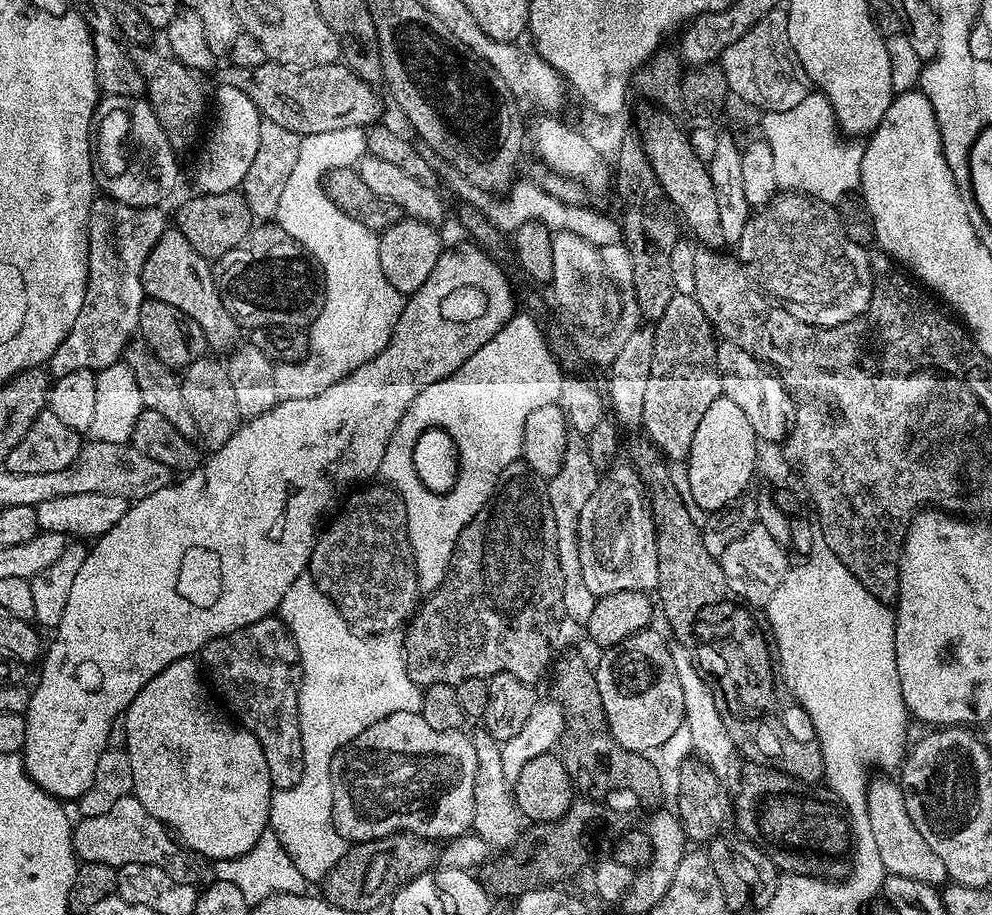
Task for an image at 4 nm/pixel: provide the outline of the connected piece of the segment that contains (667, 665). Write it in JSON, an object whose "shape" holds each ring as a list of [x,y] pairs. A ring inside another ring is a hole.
{"shape":[[[645,630],[643,632],[636,632],[630,638],[626,638],[622,642],[618,642],[614,646],[603,649],[599,653],[600,661],[594,664],[594,675],[598,682],[598,694],[602,694],[602,710],[604,717],[608,720],[608,731],[611,732],[612,737],[621,744],[627,752],[639,752],[641,754],[652,754],[655,748],[660,748],[676,731],[681,731],[682,725],[685,723],[685,714],[683,706],[682,682],[679,681],[678,673],[674,666],[674,658],[671,657],[671,650],[669,641],[664,641],[658,633],[653,630]]]}

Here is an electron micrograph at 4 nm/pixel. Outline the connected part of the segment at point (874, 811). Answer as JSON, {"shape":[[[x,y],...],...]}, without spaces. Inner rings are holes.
{"shape":[[[873,779],[869,783],[868,813],[870,814],[870,830],[874,830],[874,843],[878,846],[878,854],[882,854],[885,873],[897,872],[933,886],[943,885],[949,879],[946,866],[942,866],[942,858],[938,858],[938,854],[930,850],[926,838],[922,838],[922,834],[918,834],[915,828],[906,827],[908,818],[906,802],[900,785],[895,779]]]}

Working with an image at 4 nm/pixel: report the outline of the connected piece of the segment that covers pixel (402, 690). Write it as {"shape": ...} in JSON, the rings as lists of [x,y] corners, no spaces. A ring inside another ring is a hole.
{"shape":[[[311,575],[300,576],[286,590],[278,609],[279,619],[288,627],[288,633],[300,651],[302,679],[300,682],[300,737],[302,738],[302,778],[289,788],[273,791],[268,822],[270,829],[285,847],[290,859],[302,877],[309,882],[323,881],[331,868],[343,858],[346,841],[338,834],[332,821],[332,760],[336,751],[354,739],[366,726],[399,712],[419,712],[422,706],[422,688],[408,677],[408,666],[404,663],[404,649],[399,639],[392,634],[365,636],[355,631],[342,618],[342,614],[318,590]]]}

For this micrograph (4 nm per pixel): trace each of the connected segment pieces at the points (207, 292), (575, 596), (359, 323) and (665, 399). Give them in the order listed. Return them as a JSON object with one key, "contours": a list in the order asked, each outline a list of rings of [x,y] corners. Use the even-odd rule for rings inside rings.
{"contours":[[[[168,226],[165,227],[162,238],[158,238],[154,250],[150,250],[146,266],[142,266],[142,286],[147,299],[166,302],[182,310],[182,314],[194,318],[202,330],[205,345],[213,353],[227,353],[237,343],[238,325],[230,310],[222,306],[222,298],[216,289],[212,270],[213,265],[209,260],[198,254],[198,250],[190,246],[190,242],[186,242],[186,234],[182,234],[175,226]]],[[[569,431],[562,470],[550,477],[547,485],[550,510],[554,510],[554,526],[558,530],[558,562],[564,583],[564,616],[580,626],[587,625],[590,614],[594,614],[594,606],[598,597],[590,590],[586,590],[586,582],[582,582],[582,562],[578,558],[576,535],[580,525],[582,506],[586,506],[586,502],[590,502],[590,494],[594,494],[597,483],[598,472],[590,462],[587,439],[574,431]]],[[[296,204],[296,206],[284,208],[284,221],[279,225],[282,230],[286,230],[290,234],[290,238],[301,241],[303,247],[310,250],[311,256],[317,261],[320,269],[324,271],[324,305],[318,314],[318,318],[306,332],[308,338],[308,355],[302,360],[297,360],[294,364],[277,363],[274,367],[274,386],[276,387],[277,397],[280,400],[314,398],[314,394],[322,394],[322,390],[326,390],[326,386],[334,386],[334,382],[346,378],[346,374],[350,374],[358,366],[370,362],[370,358],[377,356],[388,345],[390,338],[394,334],[394,326],[398,326],[398,318],[404,309],[406,296],[405,293],[399,292],[394,286],[390,286],[386,274],[382,274],[382,266],[380,265],[380,241],[373,241],[372,236],[368,236],[364,232],[360,232],[360,230],[358,230],[358,236],[356,236],[356,228],[348,228],[348,220],[343,220],[340,213],[332,212],[332,204],[326,204],[326,206],[320,206],[320,204]]],[[[676,293],[670,306],[655,321],[654,354],[650,358],[650,378],[646,378],[646,399],[642,405],[642,425],[647,439],[669,461],[687,461],[694,432],[710,404],[720,395],[720,371],[716,361],[717,333],[702,306],[690,293]]]]}

